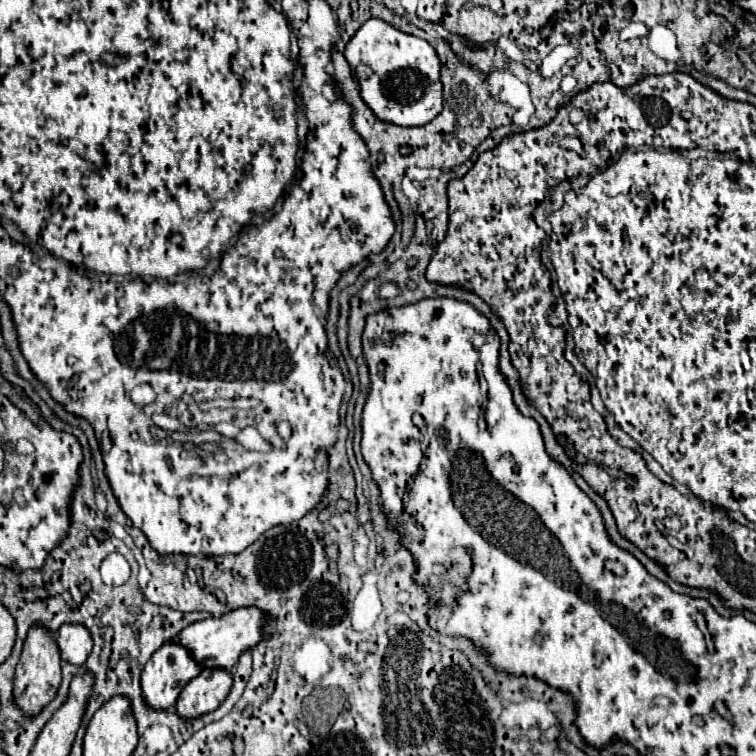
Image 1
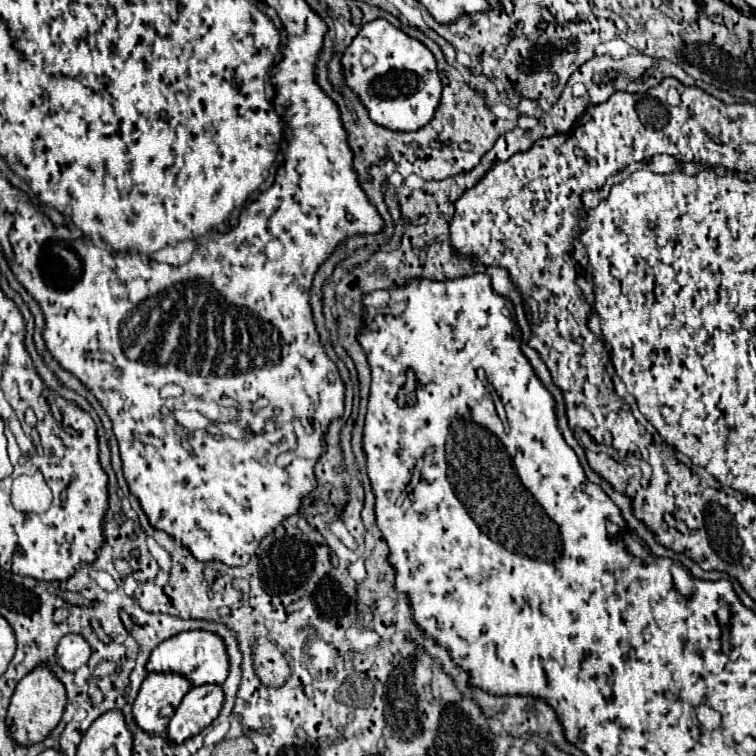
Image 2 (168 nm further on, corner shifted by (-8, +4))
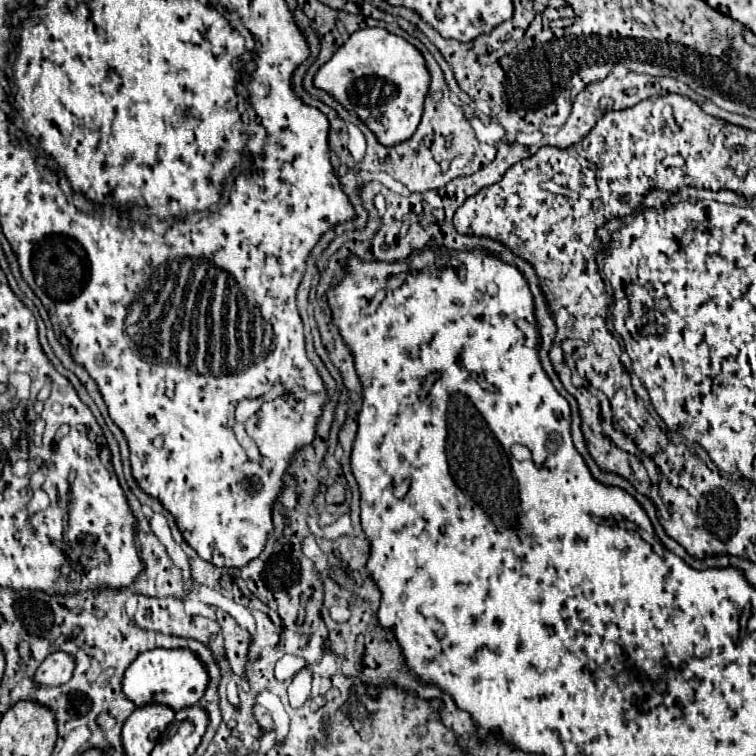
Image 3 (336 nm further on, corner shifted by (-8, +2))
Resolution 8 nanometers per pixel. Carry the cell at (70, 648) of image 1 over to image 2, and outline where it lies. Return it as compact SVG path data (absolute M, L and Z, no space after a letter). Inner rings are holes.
M65 635L59 645L57 645L57 663L65 669L65 671L77 671L79 667L83 667L89 661L91 649L87 645L87 641L81 635Z

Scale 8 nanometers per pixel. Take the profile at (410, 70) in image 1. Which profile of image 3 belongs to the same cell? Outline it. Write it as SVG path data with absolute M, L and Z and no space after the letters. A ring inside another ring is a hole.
M367 27L355 31L349 41L335 51L319 69L313 83L329 91L347 111L359 115L383 145L397 145L407 141L421 121L431 75L421 51L409 41L383 27Z

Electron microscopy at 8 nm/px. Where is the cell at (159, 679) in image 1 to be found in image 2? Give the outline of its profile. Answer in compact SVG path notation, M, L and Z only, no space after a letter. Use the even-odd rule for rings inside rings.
M175 673L147 675L133 703L133 719L139 729L149 735L161 735L189 689L191 683Z

